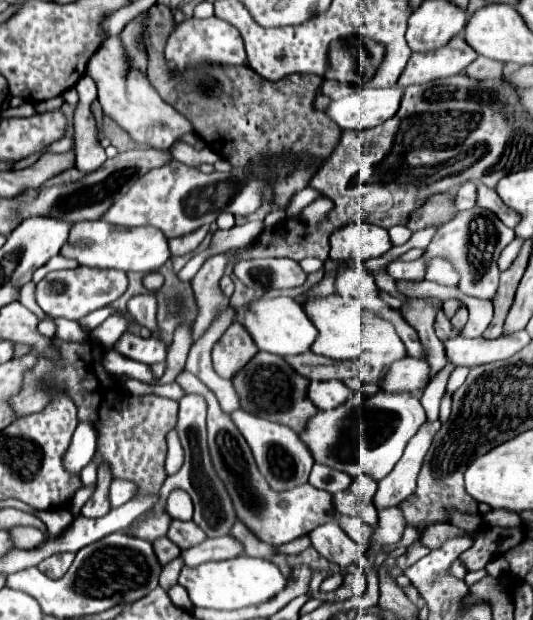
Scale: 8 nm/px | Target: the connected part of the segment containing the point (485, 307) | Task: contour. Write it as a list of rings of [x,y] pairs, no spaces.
[[[462,297],[466,309],[468,309],[468,323],[464,327],[464,337],[480,337],[482,331],[490,325],[492,321],[492,303],[482,301],[476,297]]]

